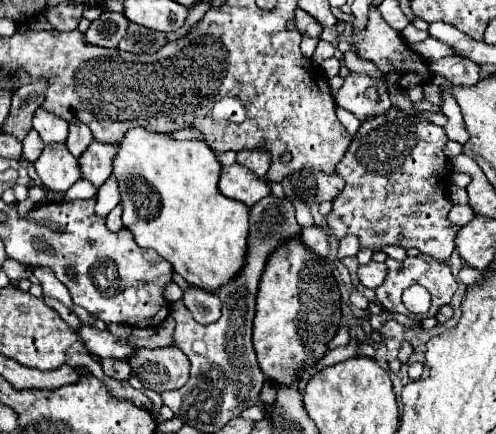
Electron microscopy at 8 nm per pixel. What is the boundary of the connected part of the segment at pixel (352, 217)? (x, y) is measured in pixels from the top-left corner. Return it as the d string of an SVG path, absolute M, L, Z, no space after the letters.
M391 108L391 110L389 110L387 114L383 114L383 116L365 120L365 122L361 124L361 128L357 130L357 134L355 134L355 138L353 138L353 142L351 142L347 154L343 156L343 160L337 164L337 170L335 170L335 174L343 176L345 188L343 188L343 192L333 200L333 210L331 210L331 214L327 216L327 226L333 230L331 234L337 236L339 240L345 238L345 236L349 236L349 234L353 234L353 236L359 238L361 248L369 248L371 252L379 252L383 246L401 246L401 248L405 248L405 250L407 250L407 248L419 248L423 254L427 254L427 256L431 256L431 258L435 258L435 260L447 262L447 260L451 258L453 250L455 250L455 236L457 236L459 228L457 228L457 226L451 226L451 222L447 220L447 214L449 214L449 210L451 210L453 204L451 204L451 200L449 200L449 190L447 190L447 188L451 186L451 172L447 170L447 156L443 154L445 142L447 142L447 134L445 134L445 130L443 130L441 126L435 126L435 124L427 122L427 120L421 118L421 116L403 116L403 112L401 112L399 108Z

